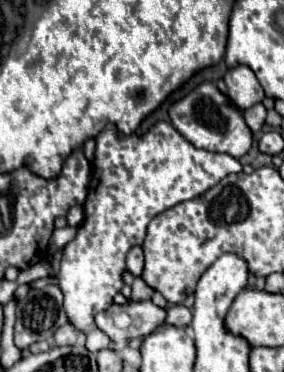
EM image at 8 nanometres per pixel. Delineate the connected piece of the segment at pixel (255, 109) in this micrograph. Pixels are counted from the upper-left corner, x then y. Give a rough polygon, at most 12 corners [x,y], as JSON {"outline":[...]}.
{"outline":[[254,104],[244,110],[250,130],[262,130],[266,120],[266,108]]}

